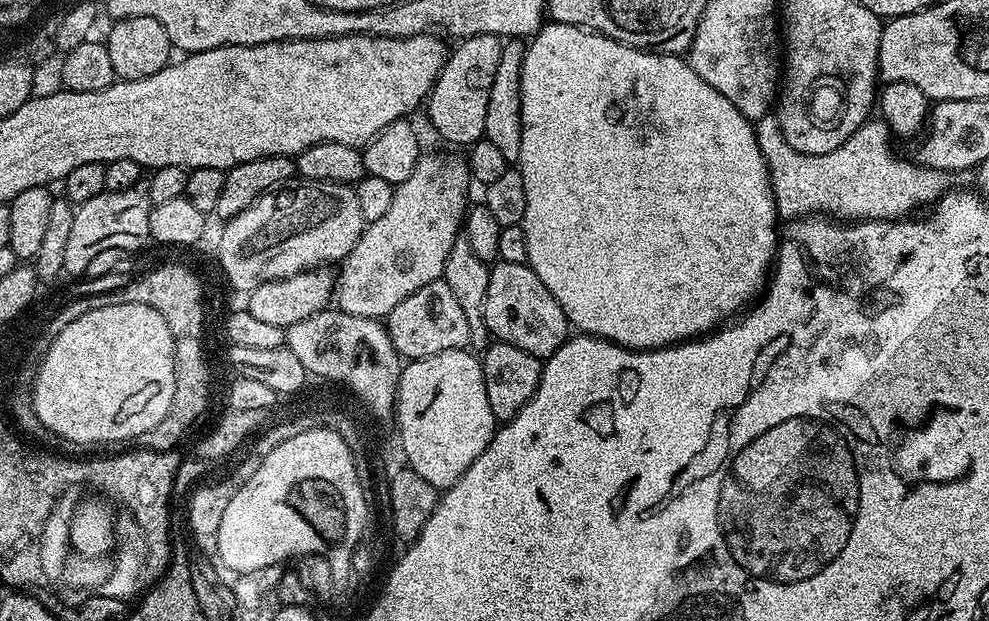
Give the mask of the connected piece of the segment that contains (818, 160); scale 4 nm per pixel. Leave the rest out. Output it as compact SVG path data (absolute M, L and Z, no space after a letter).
M769 114L755 121L756 141L758 150L762 150L764 161L768 167L768 177L772 183L772 193L776 199L776 211L785 221L798 220L802 216L827 214L832 218L839 218L844 222L858 220L891 220L904 218L915 210L919 204L931 205L949 191L949 173L939 172L933 168L925 168L919 162L911 164L908 160L896 156L892 149L893 133L883 118L870 118L838 150L830 150L830 154L802 154L794 150L782 138L780 123L775 115Z

